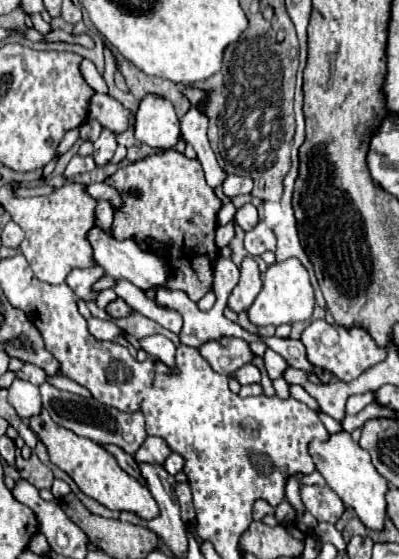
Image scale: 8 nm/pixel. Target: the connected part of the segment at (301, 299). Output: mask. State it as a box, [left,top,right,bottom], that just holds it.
[245,258,315,326]

